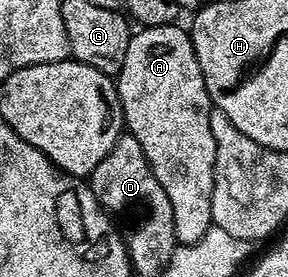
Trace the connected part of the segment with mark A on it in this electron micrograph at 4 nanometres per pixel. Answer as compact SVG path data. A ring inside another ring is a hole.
M179 23L141 27L140 33L129 39L122 70L115 77L127 135L138 138L142 154L146 154L154 170L154 178L158 178L162 190L166 190L166 198L170 198L170 206L174 206L177 245L196 243L212 228L212 191L216 173L214 134L210 134L210 114L214 111L212 99L202 78L202 66L198 66L198 54L194 54L189 29L180 27Z

